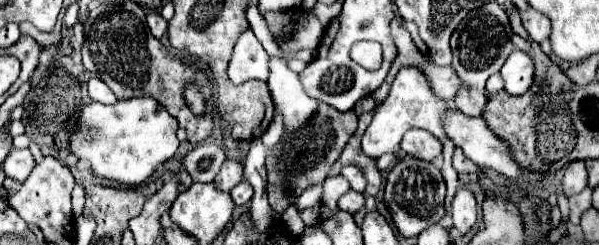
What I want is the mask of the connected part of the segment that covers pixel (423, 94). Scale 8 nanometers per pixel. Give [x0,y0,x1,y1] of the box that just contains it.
[362,65,460,209]

